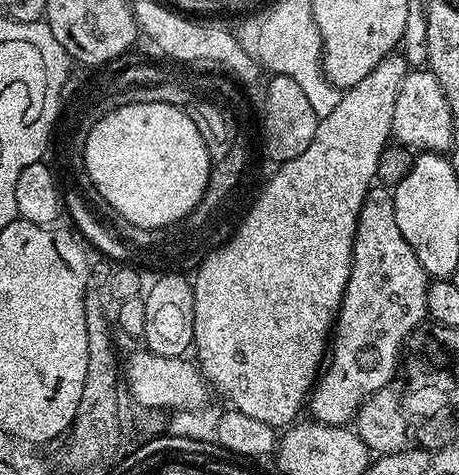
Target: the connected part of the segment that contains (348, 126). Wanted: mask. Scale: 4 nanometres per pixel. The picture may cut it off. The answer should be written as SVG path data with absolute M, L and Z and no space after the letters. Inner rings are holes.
M395 51L384 58L372 71L372 75L364 75L360 83L356 83L351 89L345 90L339 96L336 107L328 111L328 115L319 120L316 127L316 135L312 135L312 143L308 143L305 151L300 151L296 159L288 159L277 166L278 169L270 177L270 182L258 193L254 206L246 213L246 218L231 232L231 235L222 245L213 252L208 252L197 266L193 274L192 284L194 287L194 344L193 352L198 352L196 364L211 386L219 389L227 397L233 408L248 415L249 418L260 419L275 427L289 427L295 424L298 412L303 412L307 404L310 391L318 380L320 370L328 357L328 342L334 328L334 318L338 315L338 309L342 306L342 296L348 287L348 275L354 258L354 236L358 230L358 216L362 210L362 204L366 202L366 195L375 184L377 175L377 164L381 152L384 151L392 134L392 110L396 107L396 95L400 91L402 77L407 73L406 60L402 58L401 52Z

